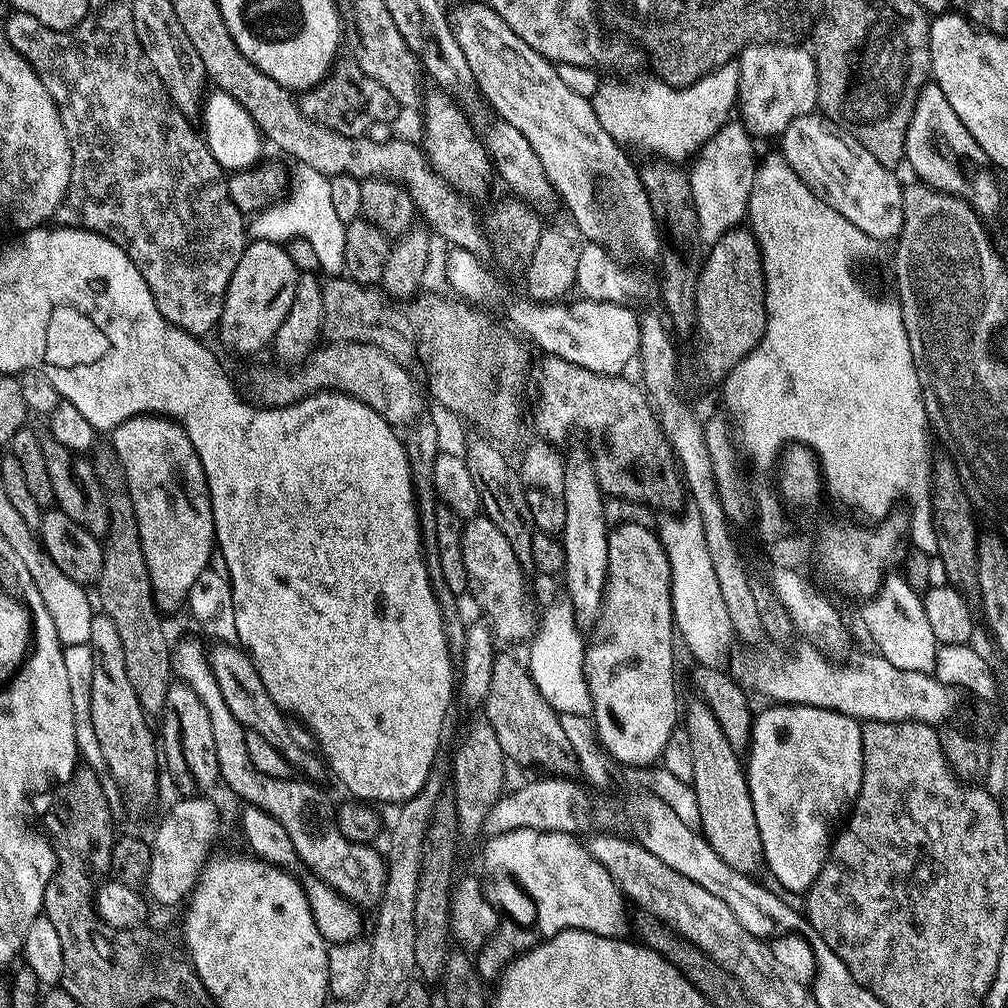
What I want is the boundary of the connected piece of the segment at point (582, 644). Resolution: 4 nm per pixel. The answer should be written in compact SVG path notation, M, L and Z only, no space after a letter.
M564 600L550 605L541 613L537 633L528 646L530 658L526 660L526 667L532 681L538 686L539 693L546 702L549 702L557 715L590 716L592 713L593 702L584 670L586 642L579 631L581 632L581 629L576 622L576 612L572 608L571 601Z

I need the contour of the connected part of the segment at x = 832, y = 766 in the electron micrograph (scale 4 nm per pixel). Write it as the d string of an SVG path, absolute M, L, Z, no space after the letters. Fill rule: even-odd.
M773 703L764 707L768 708L755 713L752 743L746 756L746 775L750 798L754 802L754 818L758 818L758 834L762 838L767 871L772 871L777 882L785 888L785 893L804 894L828 860L828 849L837 827L836 819L840 812L847 813L852 808L860 794L864 781L862 724L853 716L805 704Z

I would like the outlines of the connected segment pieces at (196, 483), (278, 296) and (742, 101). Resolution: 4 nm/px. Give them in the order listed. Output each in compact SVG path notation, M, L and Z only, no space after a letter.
M159 414L135 416L112 429L110 439L110 447L116 451L126 470L126 486L130 486L130 502L134 502L134 518L138 518L138 538L142 538L142 554L152 579L156 607L161 613L168 614L187 601L194 578L208 569L214 553L216 531L208 479L194 450L194 442L190 442L186 430L176 420Z
M252 240L247 245L230 278L225 292L224 309L218 325L220 340L240 356L252 356L276 339L278 326L294 302L294 286L298 273L283 243L275 240Z
M751 44L740 53L738 63L738 120L753 137L779 137L788 129L790 122L817 111L816 59L807 47L795 44Z

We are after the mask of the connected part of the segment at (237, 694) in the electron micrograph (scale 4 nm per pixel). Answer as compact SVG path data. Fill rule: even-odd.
M213 643L207 649L208 661L214 670L214 678L218 682L218 686L222 690L222 698L226 701L234 718L238 718L238 722L242 722L245 730L254 734L262 734L262 738L266 738L266 742L270 742L270 746L274 746L274 750L278 750L286 758L286 762L290 762L293 769L303 779L309 782L320 782L326 773L325 765L322 763L321 757L315 751L307 752L298 741L292 737L292 728L289 717L274 702L274 698L270 698L270 693L266 690L266 685L262 683L262 678L258 678L258 670L254 666L252 657L248 655L245 649L236 644Z

